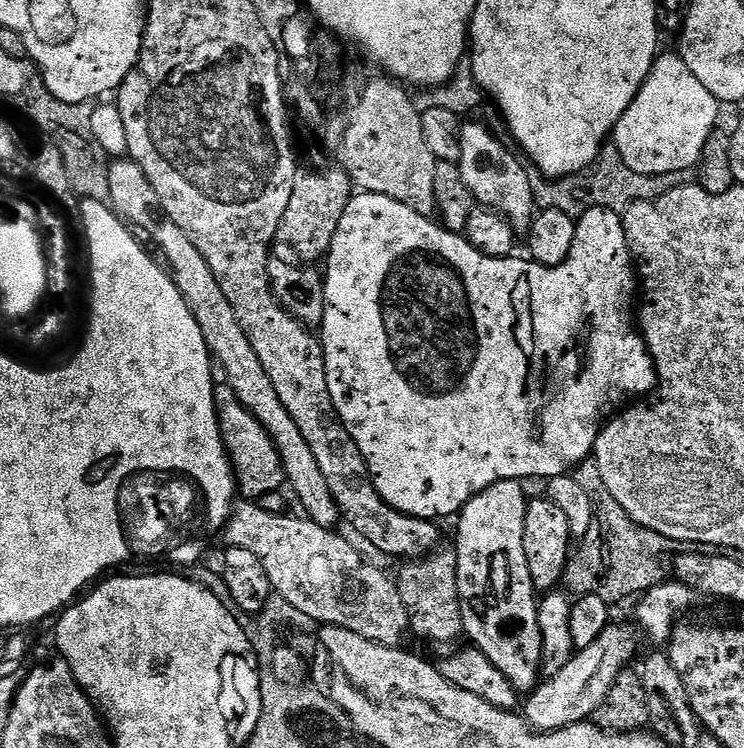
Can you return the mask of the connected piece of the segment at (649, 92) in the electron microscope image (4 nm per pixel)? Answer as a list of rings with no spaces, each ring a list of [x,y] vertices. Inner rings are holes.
[[[659,53],[642,90],[619,119],[612,135],[622,160],[638,174],[691,171],[699,163],[706,140],[716,130],[721,105],[690,73],[679,53]]]

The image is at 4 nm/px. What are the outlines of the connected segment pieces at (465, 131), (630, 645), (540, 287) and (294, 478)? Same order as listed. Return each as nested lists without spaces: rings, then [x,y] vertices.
[[[465,123],[461,127],[458,163],[462,182],[466,182],[479,207],[495,210],[504,217],[513,232],[524,234],[531,228],[538,209],[534,194],[530,190],[529,169],[526,170],[520,165],[521,157],[513,152],[484,124]]]
[[[616,623],[602,630],[594,646],[579,649],[558,674],[545,679],[525,699],[529,700],[525,702],[522,709],[524,719],[537,732],[556,732],[566,726],[591,721],[596,715],[598,706],[606,702],[606,694],[610,694],[618,674],[625,671],[631,665],[628,663],[636,656],[637,633],[633,632]]]
[[[360,192],[353,195],[342,214],[342,222],[338,222],[334,242],[326,257],[328,272],[326,268],[323,273],[326,314],[322,343],[326,382],[340,421],[346,430],[350,430],[350,438],[354,438],[358,450],[362,450],[362,458],[378,494],[402,514],[440,522],[443,516],[455,517],[464,509],[466,502],[499,480],[528,482],[531,476],[551,478],[571,473],[575,464],[593,455],[602,422],[609,419],[611,408],[615,404],[624,406],[637,398],[647,397],[658,383],[648,345],[634,327],[633,313],[632,316],[628,313],[634,308],[638,280],[634,275],[621,213],[610,208],[583,209],[576,220],[574,246],[568,260],[558,266],[548,268],[531,258],[516,259],[490,258],[474,250],[461,233],[449,232],[435,219],[418,214],[410,210],[410,206],[402,206],[402,202],[394,202],[394,198],[386,198],[382,194]]]
[[[116,158],[106,168],[110,182],[110,194],[107,203],[112,204],[115,214],[128,225],[141,246],[147,250],[159,268],[164,269],[174,282],[178,294],[184,296],[190,314],[194,314],[194,322],[198,322],[198,330],[202,330],[202,338],[206,342],[209,353],[224,371],[223,379],[238,394],[238,402],[262,422],[262,426],[270,434],[274,446],[283,460],[284,475],[287,487],[292,487],[294,495],[300,499],[303,515],[323,528],[335,529],[341,523],[340,508],[334,502],[334,494],[330,494],[330,486],[326,486],[326,477],[314,458],[314,450],[302,438],[302,430],[298,430],[294,418],[290,418],[290,410],[282,406],[282,398],[278,398],[278,390],[274,390],[274,382],[270,382],[270,374],[258,362],[258,354],[254,354],[254,346],[250,346],[250,338],[238,326],[238,318],[234,315],[234,306],[226,294],[222,294],[222,286],[218,286],[218,278],[214,278],[214,270],[206,266],[206,258],[198,254],[198,246],[186,238],[179,226],[174,226],[170,218],[162,210],[158,202],[158,194],[154,194],[154,186],[150,186],[150,178],[142,174],[142,166],[138,166],[131,158]]]

